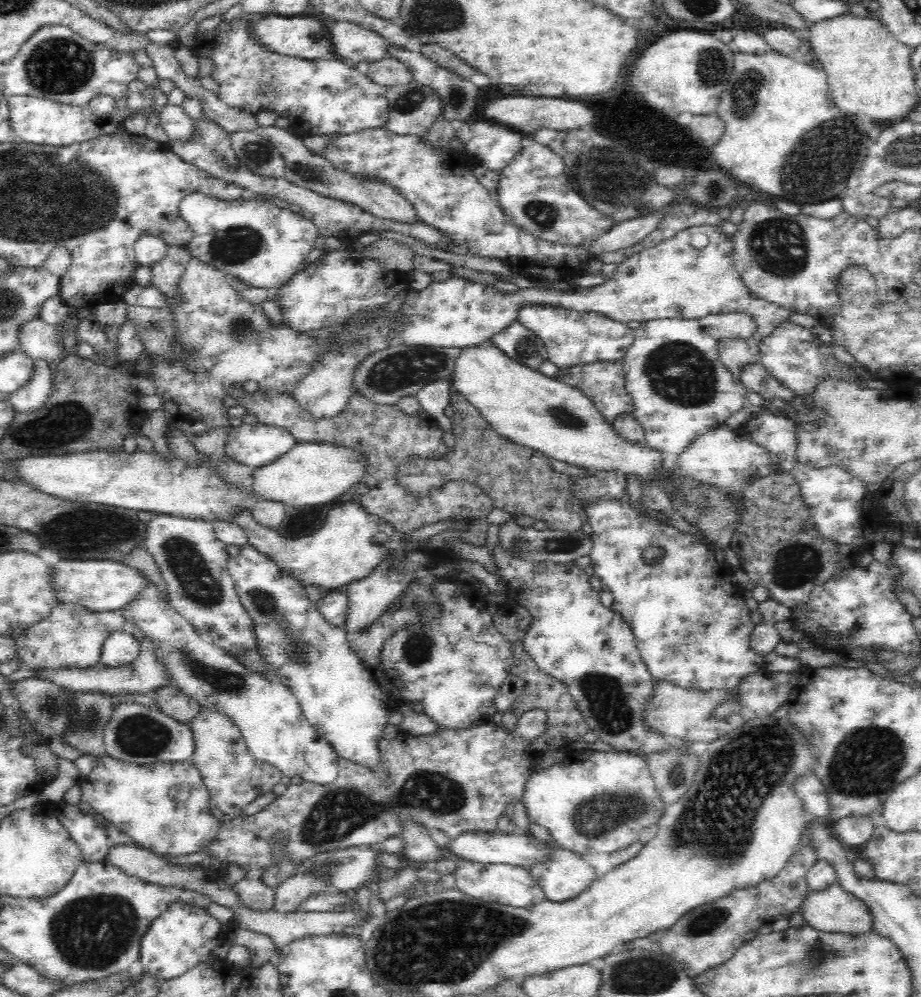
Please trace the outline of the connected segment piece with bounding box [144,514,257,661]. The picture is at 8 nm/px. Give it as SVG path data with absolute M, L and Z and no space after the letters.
M160 514L160 518L156 518L154 522L148 524L144 545L152 554L156 566L160 569L162 578L164 578L164 582L168 586L166 595L170 605L193 626L193 629L198 634L206 635L214 646L225 650L237 661L239 661L240 656L248 654L250 650L257 646L254 625L238 599L228 570L230 557L228 545L218 540L210 521Z

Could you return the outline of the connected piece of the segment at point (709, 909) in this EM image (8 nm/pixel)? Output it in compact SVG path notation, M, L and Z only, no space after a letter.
M803 843L800 850L788 860L786 867L768 881L758 886L733 890L714 902L695 906L682 915L670 928L661 930L647 938L640 938L623 945L621 950L648 950L673 958L690 978L698 978L708 970L728 962L736 950L745 943L744 936L755 932L760 926L774 924L782 918L789 919L804 906L807 889L807 873L817 864L814 846Z

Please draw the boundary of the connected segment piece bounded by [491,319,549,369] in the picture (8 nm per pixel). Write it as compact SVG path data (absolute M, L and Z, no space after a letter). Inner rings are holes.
M518 319L513 325L496 332L491 340L492 344L509 358L532 369L537 369L542 362L549 359L542 338L525 328Z

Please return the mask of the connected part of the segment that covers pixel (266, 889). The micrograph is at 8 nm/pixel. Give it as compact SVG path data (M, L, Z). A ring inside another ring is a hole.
M248 871L247 877L231 886L234 891L237 904L252 912L270 912L276 902L276 890L278 885L266 885L261 881L250 879L254 873Z

